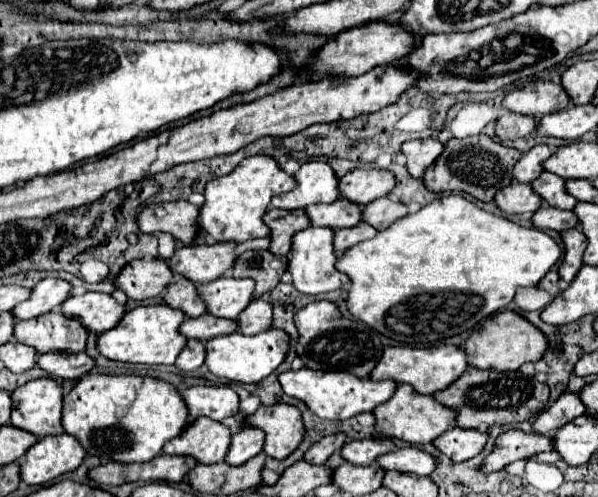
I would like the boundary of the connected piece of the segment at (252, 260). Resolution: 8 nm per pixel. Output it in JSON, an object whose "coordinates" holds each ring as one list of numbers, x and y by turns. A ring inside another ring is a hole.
{"coordinates":[[244,251,232,265,234,279,254,279,254,299,272,291,286,271,286,257,276,257,268,251]]}

